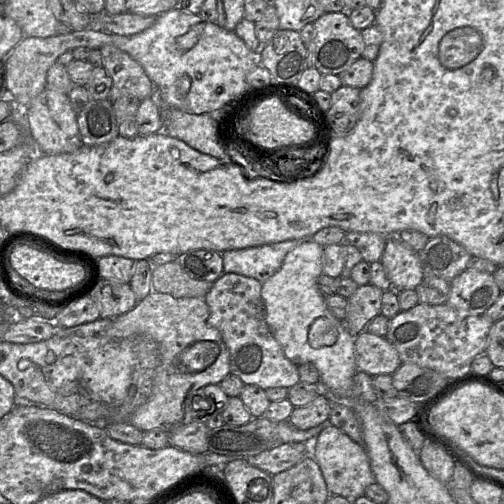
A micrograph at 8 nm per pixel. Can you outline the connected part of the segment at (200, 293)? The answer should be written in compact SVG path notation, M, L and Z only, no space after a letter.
M177 262L153 267L152 290L174 298L199 297L205 299L213 283L190 277Z

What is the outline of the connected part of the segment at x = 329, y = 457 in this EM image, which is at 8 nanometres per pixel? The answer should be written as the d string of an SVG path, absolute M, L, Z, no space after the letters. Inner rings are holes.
M332 425L323 429L313 441L311 456L317 462L331 496L340 496L354 501L364 496L366 488L375 483L365 449Z

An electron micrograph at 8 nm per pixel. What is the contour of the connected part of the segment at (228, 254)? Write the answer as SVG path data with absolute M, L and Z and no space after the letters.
M291 239L261 246L226 250L222 253L224 273L240 274L263 283L281 268L286 254L302 241Z

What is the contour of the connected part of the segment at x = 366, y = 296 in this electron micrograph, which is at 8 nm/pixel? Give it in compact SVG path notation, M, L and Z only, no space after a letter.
M366 284L358 286L347 299L344 324L351 334L357 336L363 332L369 322L381 313L383 293L380 288Z

